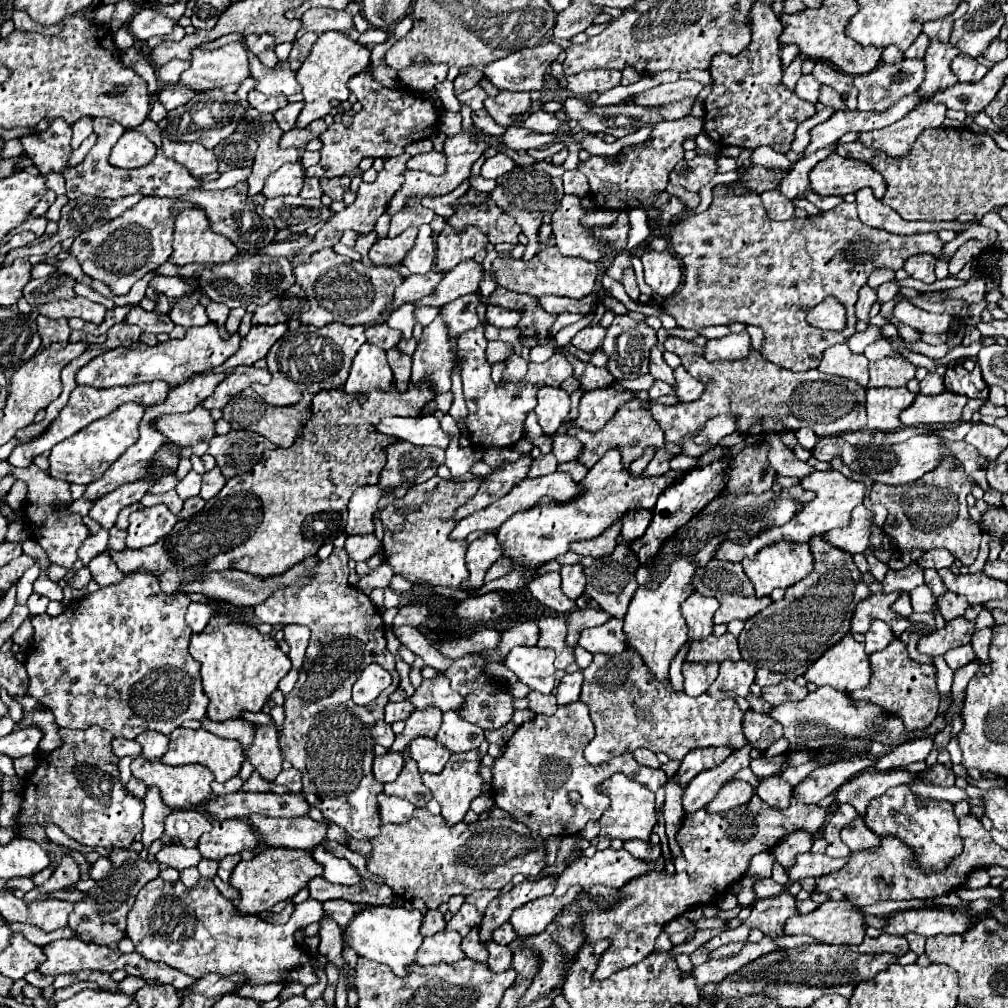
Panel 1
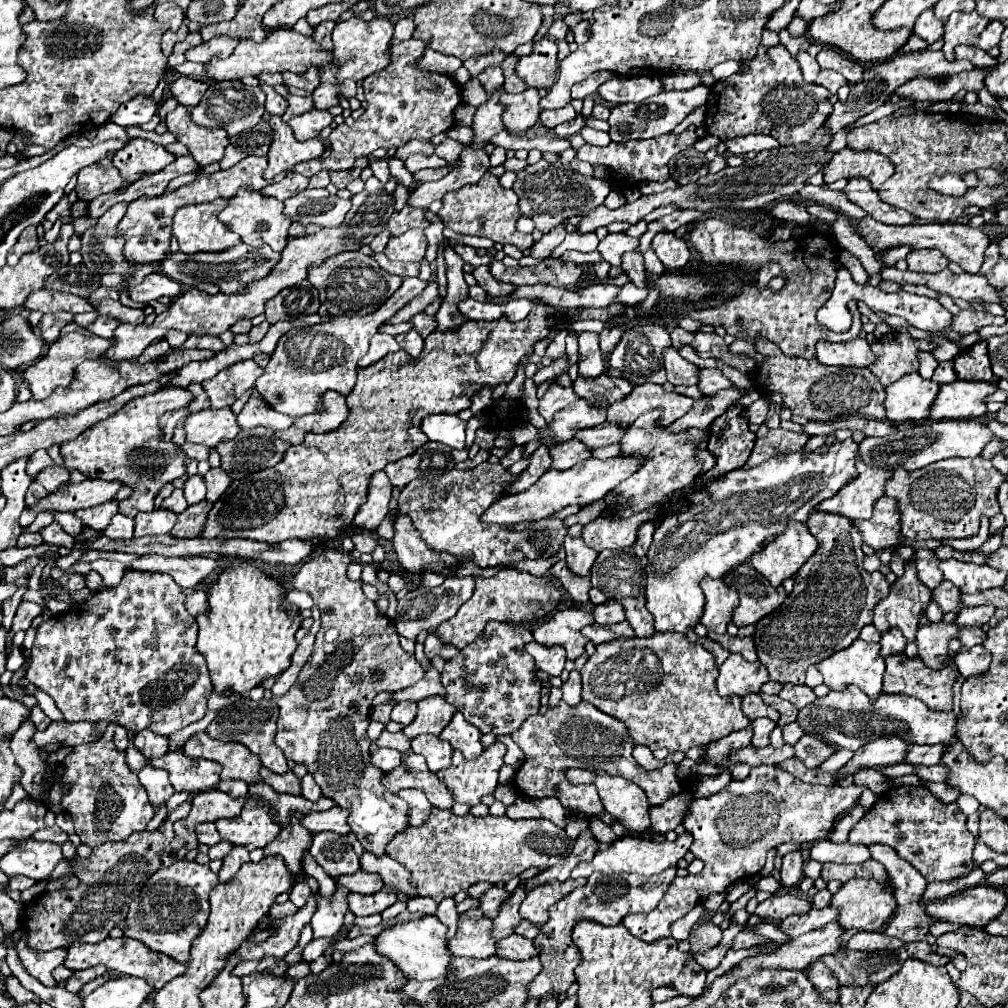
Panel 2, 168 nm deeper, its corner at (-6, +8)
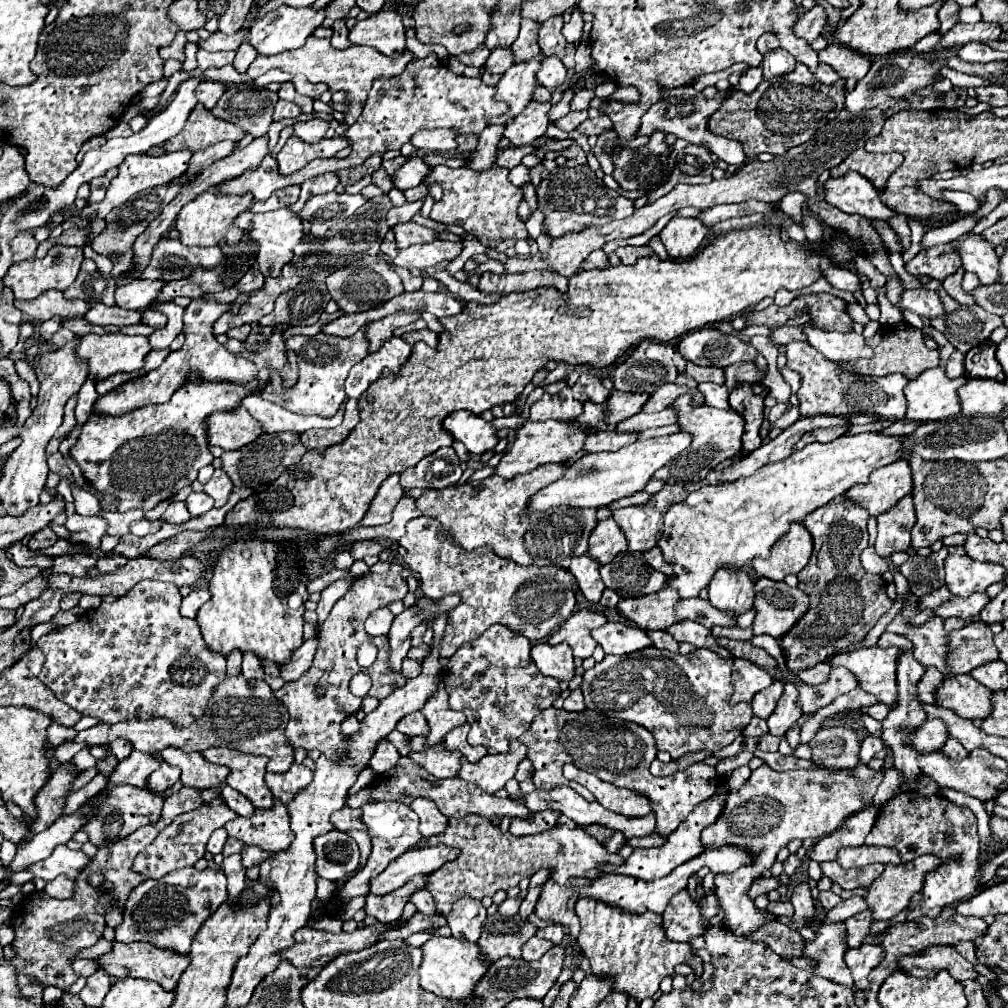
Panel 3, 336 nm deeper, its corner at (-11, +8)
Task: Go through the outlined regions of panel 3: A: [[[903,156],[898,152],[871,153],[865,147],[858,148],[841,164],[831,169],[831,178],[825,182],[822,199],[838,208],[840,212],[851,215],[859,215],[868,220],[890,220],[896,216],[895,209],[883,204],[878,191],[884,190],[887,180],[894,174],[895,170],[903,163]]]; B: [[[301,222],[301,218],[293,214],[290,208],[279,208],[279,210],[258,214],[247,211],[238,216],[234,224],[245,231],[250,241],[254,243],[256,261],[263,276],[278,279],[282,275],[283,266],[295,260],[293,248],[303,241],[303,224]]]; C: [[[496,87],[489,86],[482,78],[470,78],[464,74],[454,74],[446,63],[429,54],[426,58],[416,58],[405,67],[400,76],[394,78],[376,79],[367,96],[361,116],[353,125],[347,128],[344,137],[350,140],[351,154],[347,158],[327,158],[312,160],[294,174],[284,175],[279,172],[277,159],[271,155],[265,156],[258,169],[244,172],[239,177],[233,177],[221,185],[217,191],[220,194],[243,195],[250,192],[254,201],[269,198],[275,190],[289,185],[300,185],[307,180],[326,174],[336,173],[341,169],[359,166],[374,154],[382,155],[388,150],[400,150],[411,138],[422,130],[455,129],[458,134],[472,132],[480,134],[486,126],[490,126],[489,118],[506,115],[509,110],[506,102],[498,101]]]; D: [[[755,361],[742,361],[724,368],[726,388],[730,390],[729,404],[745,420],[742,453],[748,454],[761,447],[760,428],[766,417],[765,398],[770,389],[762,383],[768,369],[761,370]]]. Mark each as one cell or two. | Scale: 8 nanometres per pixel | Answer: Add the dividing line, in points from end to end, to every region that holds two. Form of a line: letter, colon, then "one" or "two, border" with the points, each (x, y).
A: two, border (831, 177), (838, 177), (850, 171), (855, 171), (863, 175), (878, 190)
B: one
C: one
D: two, border (761, 383), (745, 381), (737, 384), (730, 391)

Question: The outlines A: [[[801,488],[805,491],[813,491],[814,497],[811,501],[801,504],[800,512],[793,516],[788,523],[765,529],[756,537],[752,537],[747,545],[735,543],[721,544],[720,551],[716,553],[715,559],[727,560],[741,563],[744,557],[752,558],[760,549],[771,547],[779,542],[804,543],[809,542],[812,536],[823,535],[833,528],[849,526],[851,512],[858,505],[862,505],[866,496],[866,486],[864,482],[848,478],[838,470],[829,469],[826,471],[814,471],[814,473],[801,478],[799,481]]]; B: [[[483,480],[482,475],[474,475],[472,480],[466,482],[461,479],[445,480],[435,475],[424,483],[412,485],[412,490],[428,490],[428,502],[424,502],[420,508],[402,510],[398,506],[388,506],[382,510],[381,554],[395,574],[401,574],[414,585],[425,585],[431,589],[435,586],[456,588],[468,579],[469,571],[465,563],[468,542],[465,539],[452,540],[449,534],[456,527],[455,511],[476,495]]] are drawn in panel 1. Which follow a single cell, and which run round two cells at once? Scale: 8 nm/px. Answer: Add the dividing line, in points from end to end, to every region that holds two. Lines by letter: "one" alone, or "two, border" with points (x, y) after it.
A: one
B: one

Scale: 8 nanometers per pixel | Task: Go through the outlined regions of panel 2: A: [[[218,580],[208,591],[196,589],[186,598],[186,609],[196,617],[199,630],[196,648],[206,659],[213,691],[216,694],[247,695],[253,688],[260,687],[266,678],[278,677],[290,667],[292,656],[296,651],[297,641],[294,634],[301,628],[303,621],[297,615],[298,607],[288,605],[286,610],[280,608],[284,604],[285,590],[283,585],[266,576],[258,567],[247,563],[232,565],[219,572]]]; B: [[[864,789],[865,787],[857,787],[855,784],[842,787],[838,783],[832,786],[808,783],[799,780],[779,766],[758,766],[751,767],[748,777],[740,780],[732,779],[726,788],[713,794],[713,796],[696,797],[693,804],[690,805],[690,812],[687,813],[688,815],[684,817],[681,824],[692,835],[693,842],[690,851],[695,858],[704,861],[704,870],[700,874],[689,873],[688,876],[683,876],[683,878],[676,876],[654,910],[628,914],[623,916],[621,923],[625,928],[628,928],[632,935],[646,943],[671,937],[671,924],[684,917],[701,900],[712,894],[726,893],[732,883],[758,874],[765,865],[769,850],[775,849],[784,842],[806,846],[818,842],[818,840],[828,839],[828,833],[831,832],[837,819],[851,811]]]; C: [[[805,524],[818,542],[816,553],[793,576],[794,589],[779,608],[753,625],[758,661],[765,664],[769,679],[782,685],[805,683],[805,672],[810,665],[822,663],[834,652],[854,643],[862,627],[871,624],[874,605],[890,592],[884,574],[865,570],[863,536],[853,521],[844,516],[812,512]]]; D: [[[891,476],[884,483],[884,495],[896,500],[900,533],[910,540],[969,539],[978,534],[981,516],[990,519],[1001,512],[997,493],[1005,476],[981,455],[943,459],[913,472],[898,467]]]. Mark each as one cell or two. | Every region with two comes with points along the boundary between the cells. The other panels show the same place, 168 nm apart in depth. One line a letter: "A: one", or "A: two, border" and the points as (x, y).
A: two, border (208, 591), (208, 611), (196, 617)
B: one
C: one
D: one

